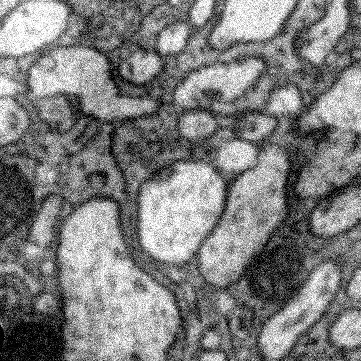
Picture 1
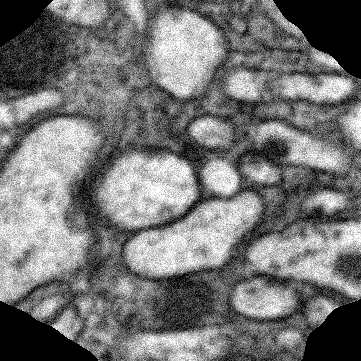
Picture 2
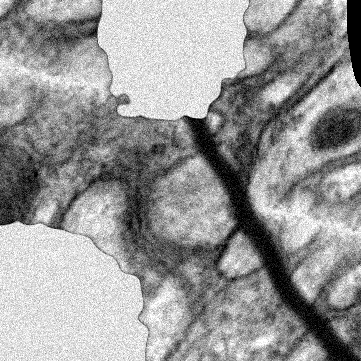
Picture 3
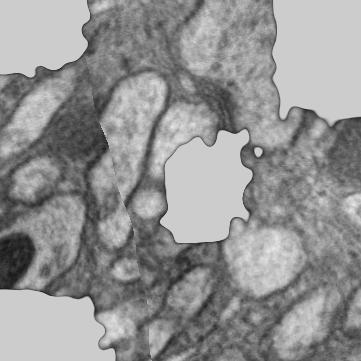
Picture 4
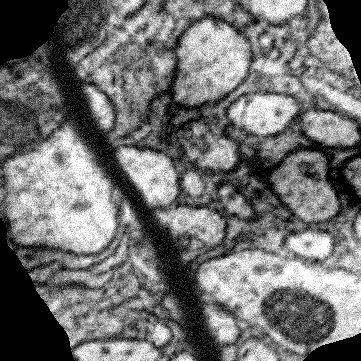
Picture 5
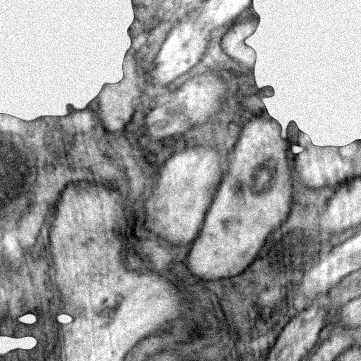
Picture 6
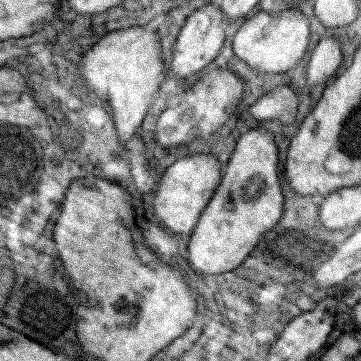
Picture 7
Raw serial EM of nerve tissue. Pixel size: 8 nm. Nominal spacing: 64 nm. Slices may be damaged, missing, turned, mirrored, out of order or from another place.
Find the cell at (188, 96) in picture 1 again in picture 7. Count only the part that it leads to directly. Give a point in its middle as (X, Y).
(282, 39)

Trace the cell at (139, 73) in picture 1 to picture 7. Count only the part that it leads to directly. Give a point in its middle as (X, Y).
(203, 37)

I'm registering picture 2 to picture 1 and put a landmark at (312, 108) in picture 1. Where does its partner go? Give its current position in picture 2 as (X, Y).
(339, 223)

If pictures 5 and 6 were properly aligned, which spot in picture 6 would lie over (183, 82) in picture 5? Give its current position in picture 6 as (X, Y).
(103, 114)

